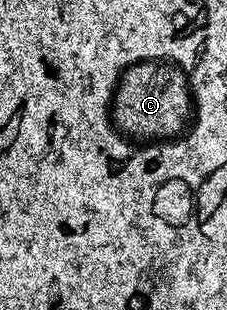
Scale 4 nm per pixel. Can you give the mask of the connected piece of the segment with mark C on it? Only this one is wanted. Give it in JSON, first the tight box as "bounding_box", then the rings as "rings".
{"bounding_box":[111,61,194,139],"rings":[[[138,61],[136,65],[129,66],[119,78],[111,102],[111,120],[118,130],[128,131],[134,138],[145,137],[137,139],[173,139],[186,132],[194,105],[189,78],[178,66]]]}

